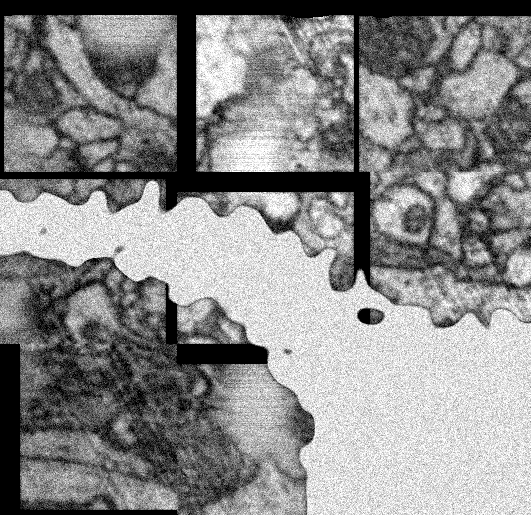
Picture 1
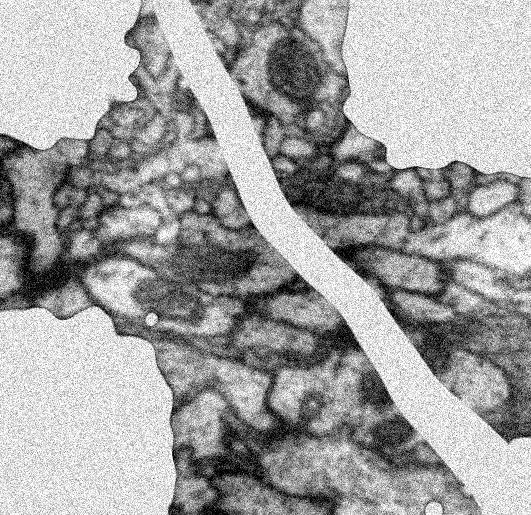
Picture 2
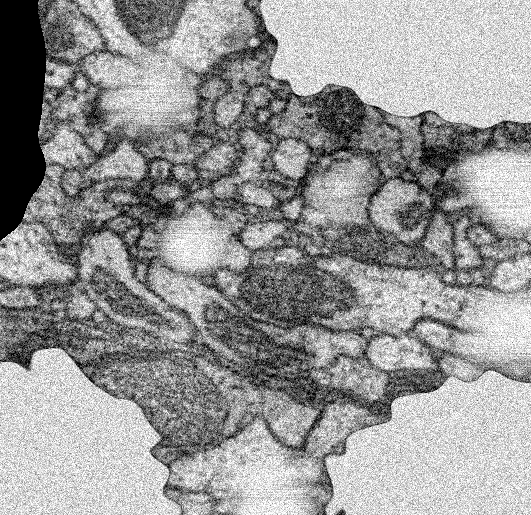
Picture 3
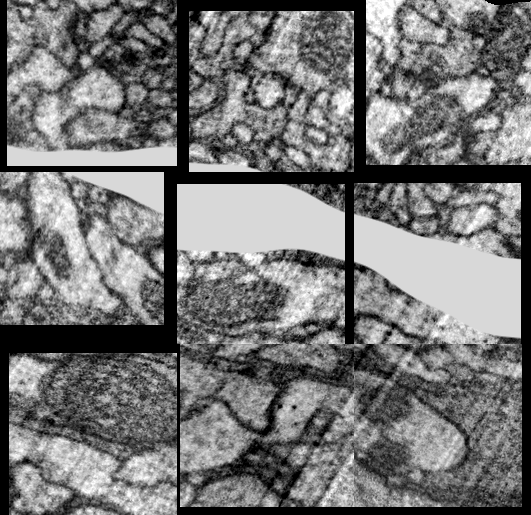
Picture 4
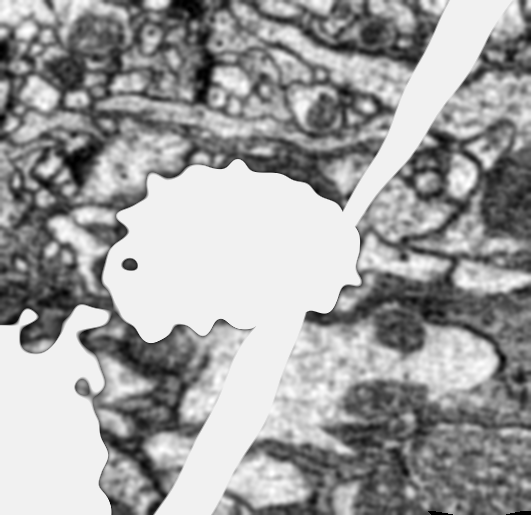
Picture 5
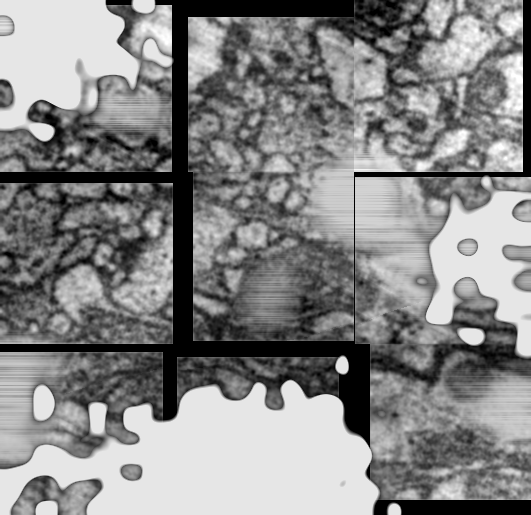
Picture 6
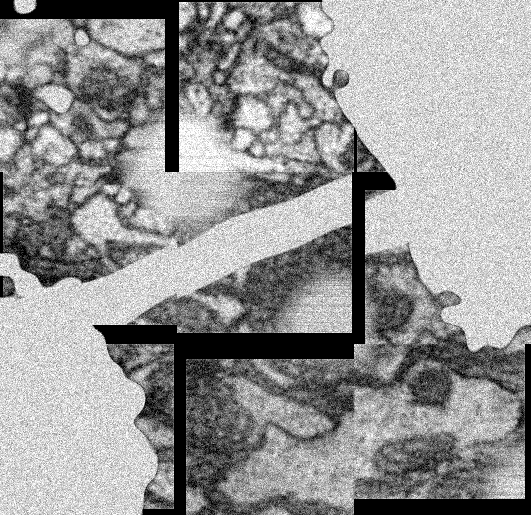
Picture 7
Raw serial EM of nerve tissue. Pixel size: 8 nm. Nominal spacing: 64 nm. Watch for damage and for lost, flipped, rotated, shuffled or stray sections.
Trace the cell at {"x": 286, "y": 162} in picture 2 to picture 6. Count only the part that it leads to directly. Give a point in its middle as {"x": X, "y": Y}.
{"x": 295, "y": 199}

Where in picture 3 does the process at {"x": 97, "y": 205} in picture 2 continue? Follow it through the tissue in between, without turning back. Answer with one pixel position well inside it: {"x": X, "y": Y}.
{"x": 149, "y": 240}

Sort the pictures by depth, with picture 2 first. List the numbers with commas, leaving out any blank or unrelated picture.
2, 4, 3, 1, 6, 7, 5

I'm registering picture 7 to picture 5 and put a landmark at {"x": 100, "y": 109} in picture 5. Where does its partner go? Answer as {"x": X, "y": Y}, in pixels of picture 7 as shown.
{"x": 112, "y": 163}

